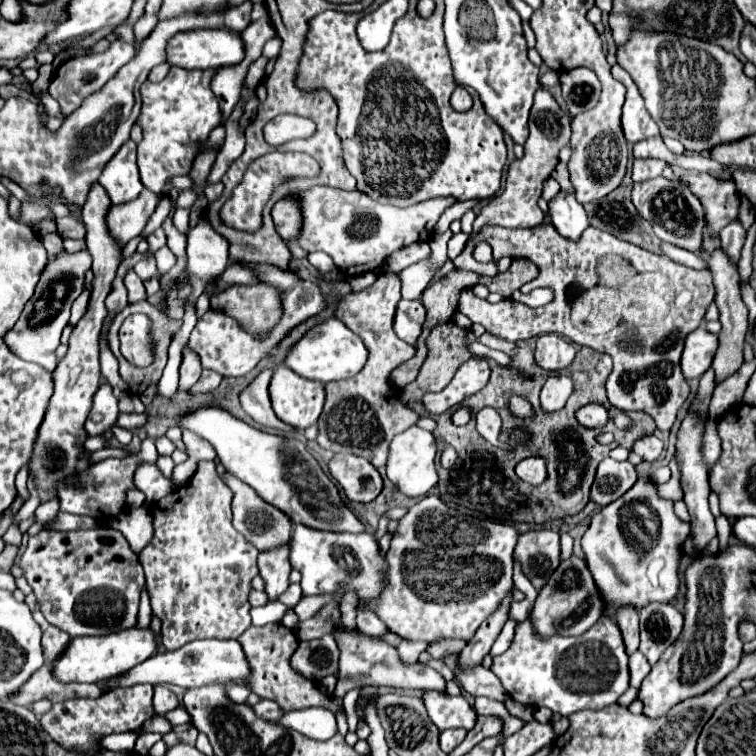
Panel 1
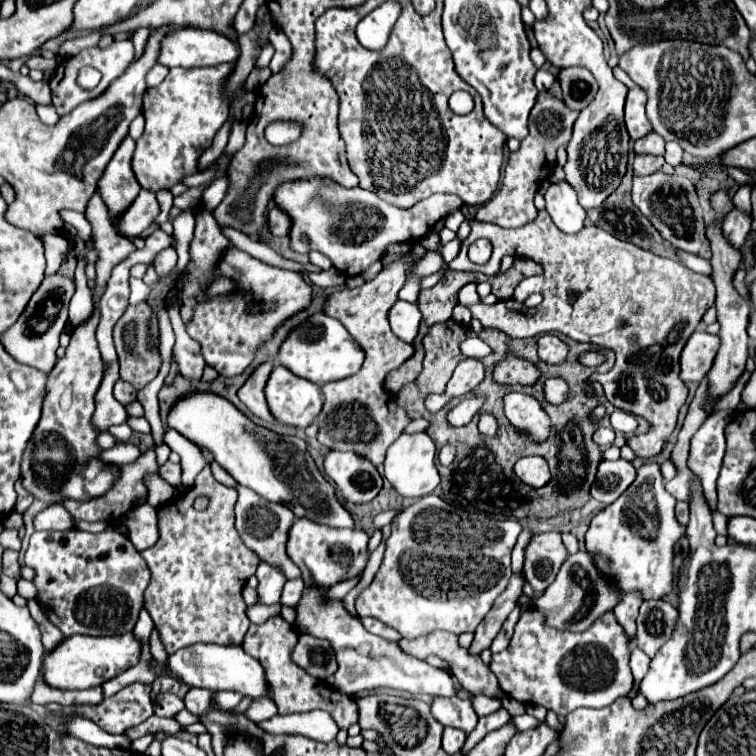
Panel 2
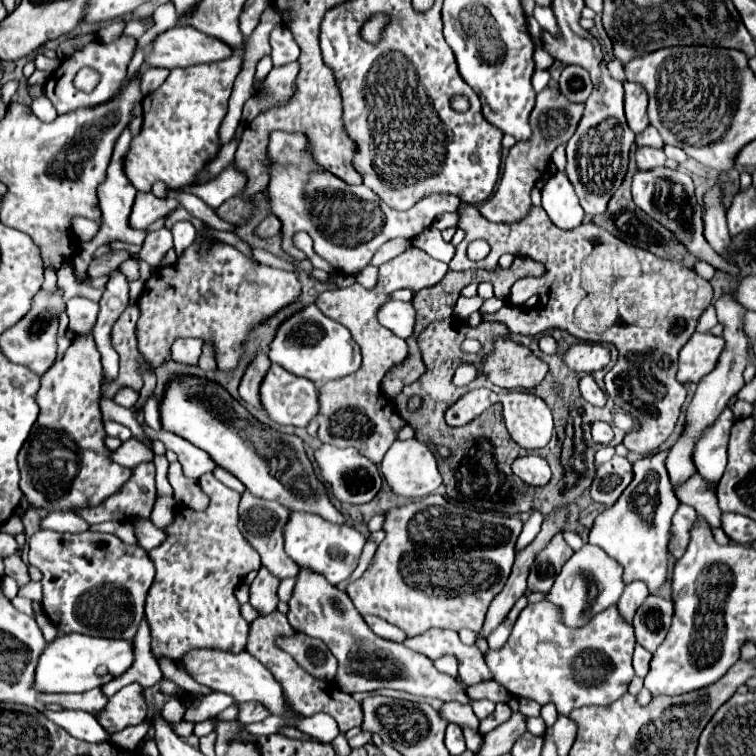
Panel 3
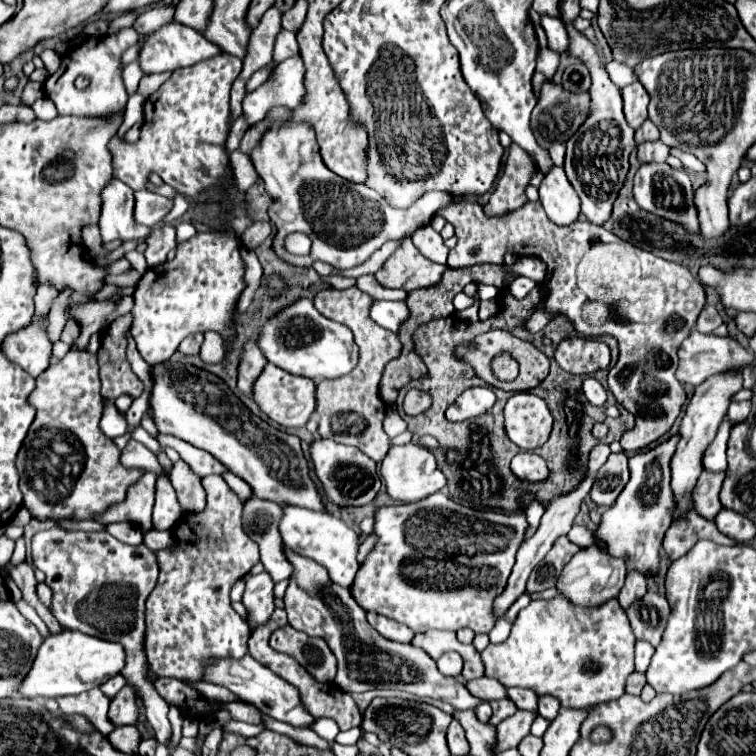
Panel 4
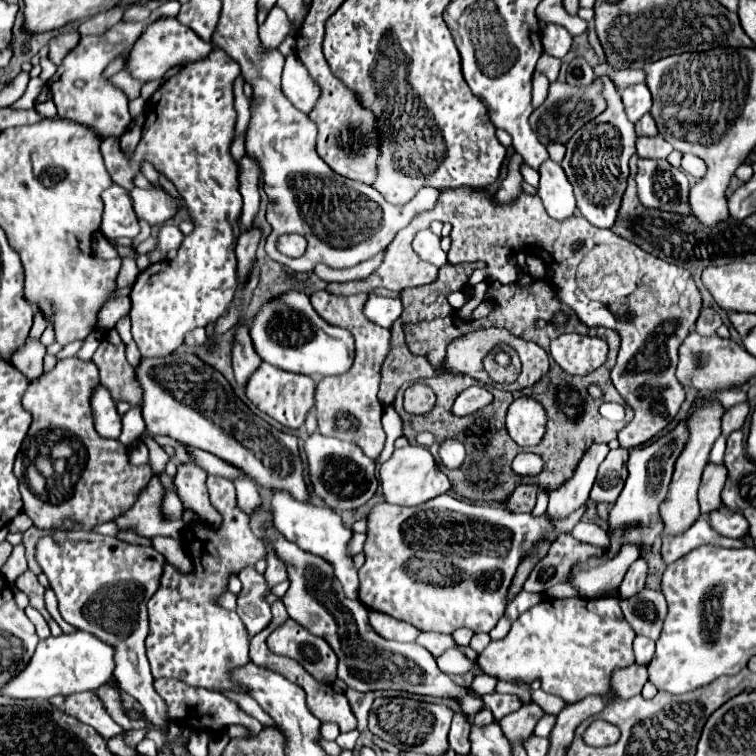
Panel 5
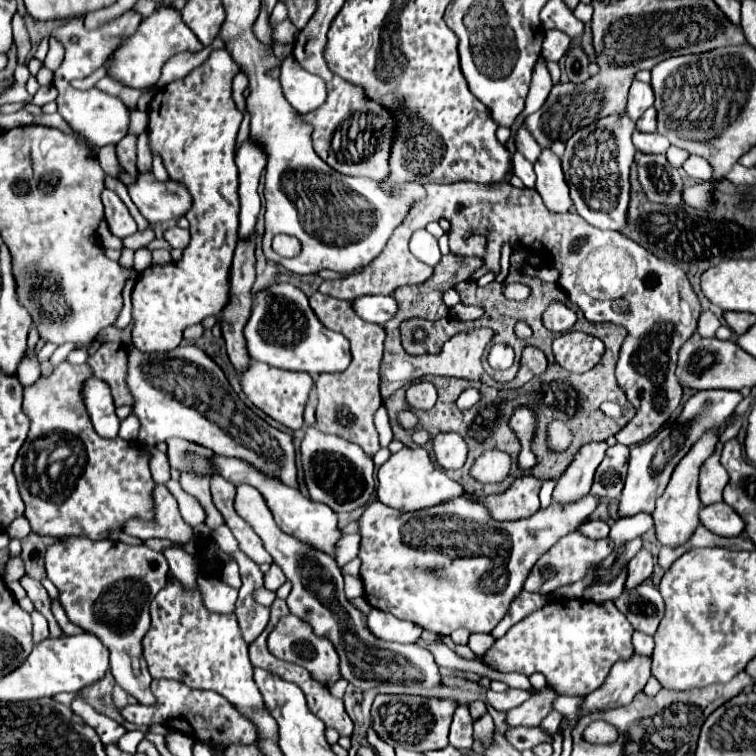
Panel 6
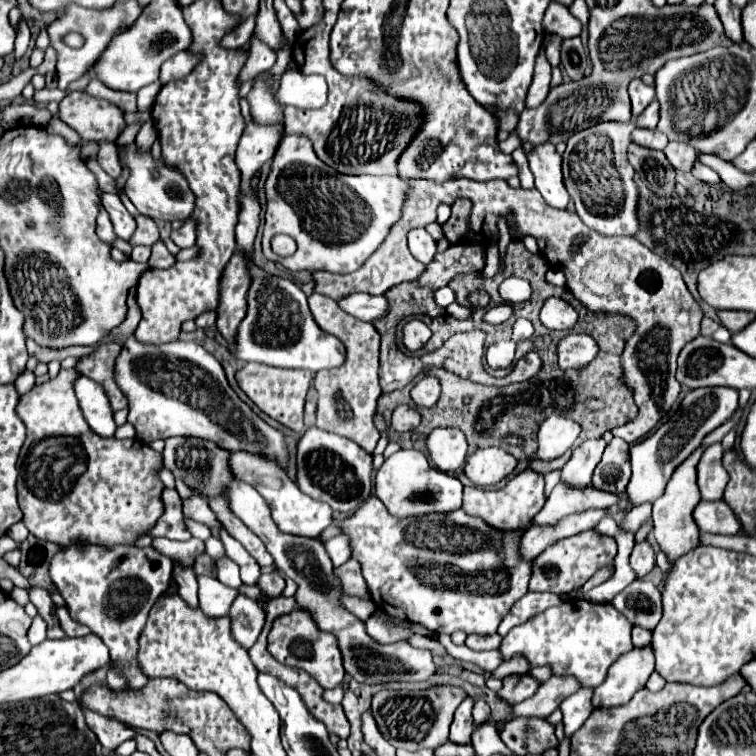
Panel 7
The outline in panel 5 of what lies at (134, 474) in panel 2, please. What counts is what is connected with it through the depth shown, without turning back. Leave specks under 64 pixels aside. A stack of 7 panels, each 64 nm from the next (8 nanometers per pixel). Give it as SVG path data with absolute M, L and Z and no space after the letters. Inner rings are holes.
M156 476L150 478L146 488L140 490L136 502L114 522L120 528L134 528L140 536L174 536L182 538L184 522L166 522L160 514L160 502L162 502L162 484Z

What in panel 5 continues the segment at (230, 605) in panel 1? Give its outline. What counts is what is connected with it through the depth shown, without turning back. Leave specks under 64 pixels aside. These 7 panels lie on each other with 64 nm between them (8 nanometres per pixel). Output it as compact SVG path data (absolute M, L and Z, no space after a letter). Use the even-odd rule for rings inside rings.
M208 476L206 488L210 494L210 504L218 510L222 516L220 526L210 526L202 520L192 522L182 532L182 544L192 560L192 570L188 574L180 572L172 564L164 564L160 588L154 592L154 596L148 602L148 622L150 630L146 636L146 652L152 666L154 678L176 678L190 686L202 686L208 690L232 690L238 694L246 694L246 688L238 688L230 682L230 668L238 668L248 658L248 632L244 622L240 620L238 612L230 612L222 606L218 606L218 598L228 590L228 578L232 574L238 574L246 566L254 566L258 560L264 558L264 544L250 532L248 526L248 514L242 512L242 508L236 502L236 490L234 484L222 476Z

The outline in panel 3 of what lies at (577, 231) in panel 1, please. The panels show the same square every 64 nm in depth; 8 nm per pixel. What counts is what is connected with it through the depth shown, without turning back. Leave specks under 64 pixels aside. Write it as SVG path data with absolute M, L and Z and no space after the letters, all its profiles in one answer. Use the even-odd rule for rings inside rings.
M564 172L554 174L542 188L542 208L550 220L562 230L574 230L584 220L584 210L578 202L574 186Z

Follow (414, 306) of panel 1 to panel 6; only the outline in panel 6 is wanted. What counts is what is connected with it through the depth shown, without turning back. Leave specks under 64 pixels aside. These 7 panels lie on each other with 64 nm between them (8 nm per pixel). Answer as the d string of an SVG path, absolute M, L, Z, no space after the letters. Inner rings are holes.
M360 296L358 300L354 300L354 310L366 322L384 326L390 318L396 316L398 304L394 296Z

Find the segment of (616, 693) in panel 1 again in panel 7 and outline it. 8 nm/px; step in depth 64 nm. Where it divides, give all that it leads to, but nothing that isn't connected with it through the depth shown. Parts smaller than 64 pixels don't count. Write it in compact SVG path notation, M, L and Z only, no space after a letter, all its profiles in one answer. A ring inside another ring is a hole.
M564 600L558 606L532 616L528 622L510 630L500 644L502 660L520 654L528 660L530 668L548 666L554 676L572 676L582 688L596 688L604 682L608 668L626 652L630 652L632 624L612 606L594 604L588 600Z

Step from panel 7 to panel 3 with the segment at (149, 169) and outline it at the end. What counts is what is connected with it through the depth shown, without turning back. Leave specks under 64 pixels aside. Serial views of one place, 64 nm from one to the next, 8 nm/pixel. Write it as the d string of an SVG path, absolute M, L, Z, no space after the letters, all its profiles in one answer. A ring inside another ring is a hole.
M138 192L136 200L134 200L134 208L130 212L130 226L136 230L146 230L152 222L166 216L170 210L174 210L178 206L179 202L176 199L160 200L152 192L148 192L148 194Z

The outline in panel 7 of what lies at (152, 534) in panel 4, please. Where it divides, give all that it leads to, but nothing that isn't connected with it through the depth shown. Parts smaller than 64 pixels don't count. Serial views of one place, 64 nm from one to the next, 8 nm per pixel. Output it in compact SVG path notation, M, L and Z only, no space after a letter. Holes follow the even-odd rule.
M174 562L174 570L172 570L172 578L178 584L178 594L190 604L190 606L198 606L198 582L196 582L196 574L192 570L192 566L180 566L180 562Z

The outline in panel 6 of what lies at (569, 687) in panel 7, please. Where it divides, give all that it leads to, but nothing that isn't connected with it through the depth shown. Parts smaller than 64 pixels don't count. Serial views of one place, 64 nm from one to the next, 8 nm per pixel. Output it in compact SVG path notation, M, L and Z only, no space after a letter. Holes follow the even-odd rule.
M550 688L538 690L524 704L520 704L518 708L514 708L506 714L508 728L538 726L542 722L542 718L546 718L546 714L552 710L552 700L554 700L554 692L550 692Z

